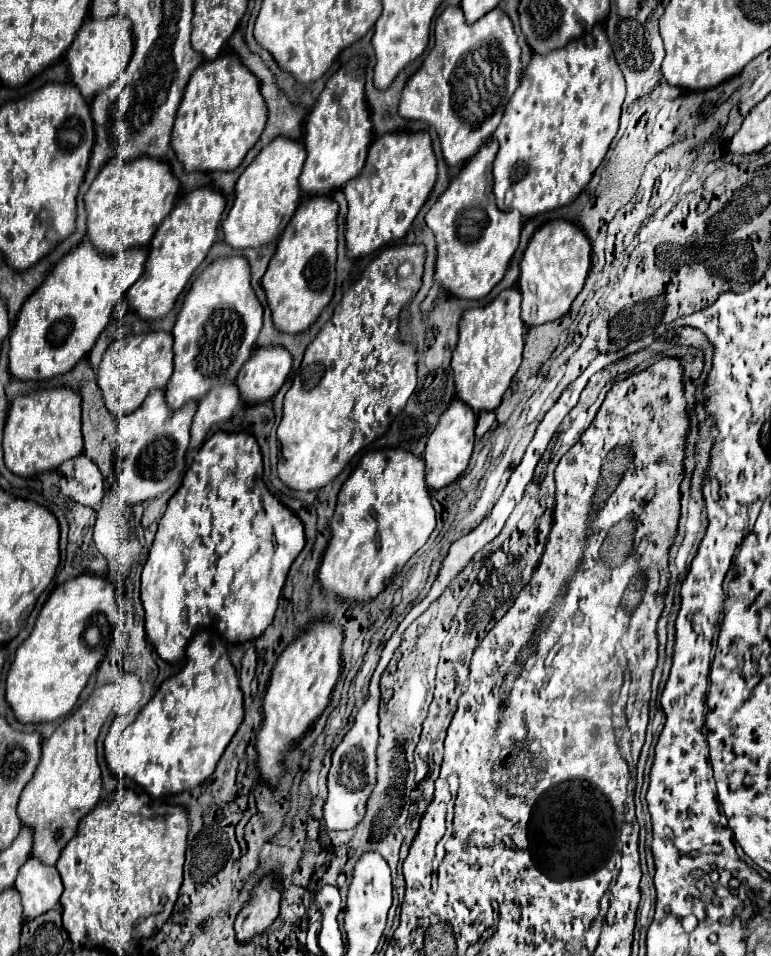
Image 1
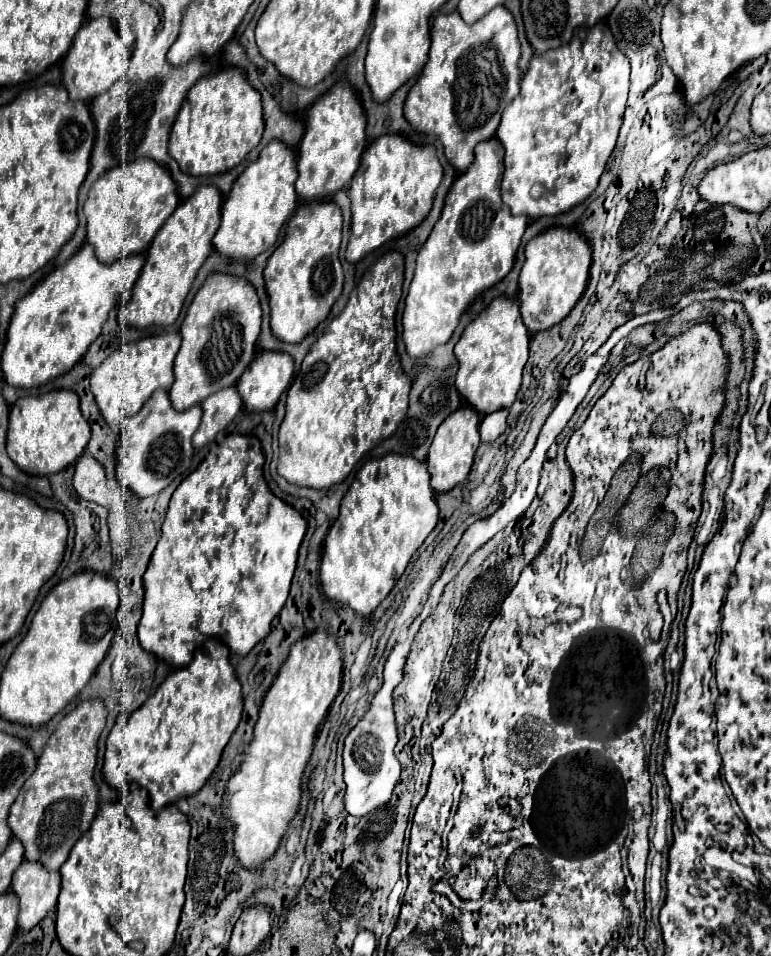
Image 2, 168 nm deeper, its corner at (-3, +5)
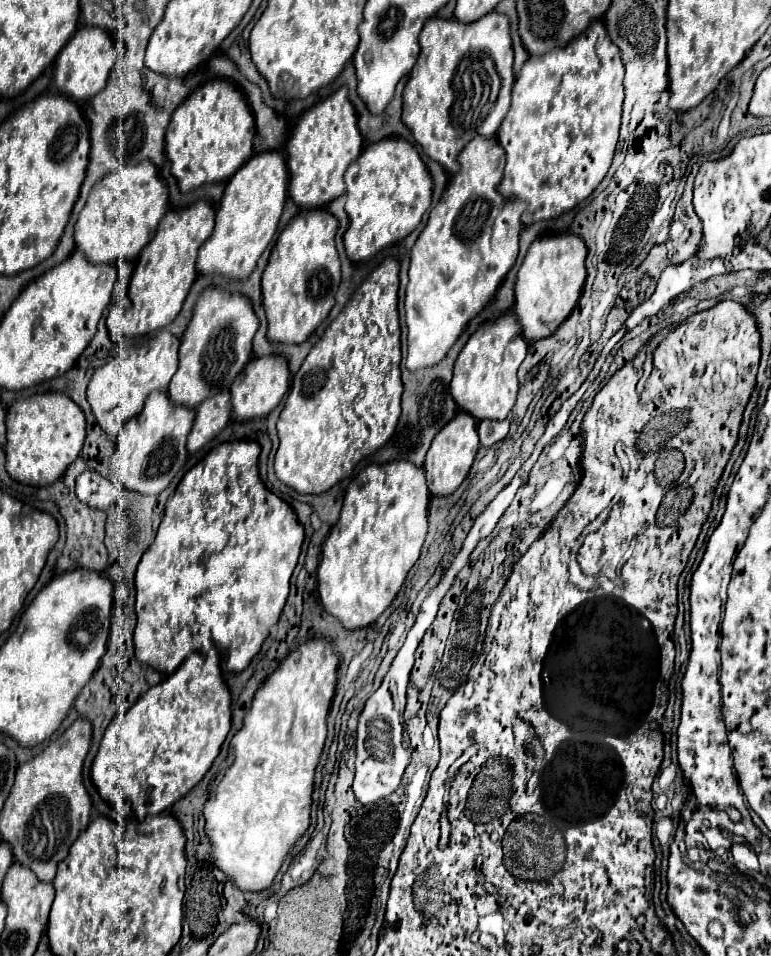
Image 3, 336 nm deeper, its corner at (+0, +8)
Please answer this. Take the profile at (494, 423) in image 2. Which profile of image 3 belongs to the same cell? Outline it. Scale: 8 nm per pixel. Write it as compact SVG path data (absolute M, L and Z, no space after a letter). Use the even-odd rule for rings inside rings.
M483 420L479 422L477 426L477 432L479 432L479 440L481 440L481 446L493 446L495 442L503 440L509 432L509 420Z

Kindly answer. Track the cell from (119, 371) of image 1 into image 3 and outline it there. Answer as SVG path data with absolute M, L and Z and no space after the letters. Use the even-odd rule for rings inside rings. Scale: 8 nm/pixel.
M159 332L149 342L141 346L127 346L121 348L119 354L109 360L105 366L95 370L89 388L87 388L87 402L91 406L93 416L97 418L99 428L113 440L121 434L121 428L127 420L137 416L145 404L145 398L155 392L167 392L167 386L177 372L179 360L179 338L175 338L171 332Z

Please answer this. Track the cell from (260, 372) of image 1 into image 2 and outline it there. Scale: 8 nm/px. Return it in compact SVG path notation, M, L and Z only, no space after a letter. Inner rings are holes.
M262 351L246 367L236 389L248 411L266 411L278 403L278 397L290 385L294 359L284 351Z

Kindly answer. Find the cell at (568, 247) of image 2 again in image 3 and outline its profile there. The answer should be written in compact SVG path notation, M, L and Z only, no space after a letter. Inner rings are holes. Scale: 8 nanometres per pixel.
M553 234L531 244L515 282L515 316L529 342L551 336L573 312L587 276L585 256L587 248L575 234Z

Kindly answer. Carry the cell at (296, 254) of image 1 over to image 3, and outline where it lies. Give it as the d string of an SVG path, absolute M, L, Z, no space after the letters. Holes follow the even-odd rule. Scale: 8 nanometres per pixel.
M315 208L299 212L279 234L261 282L269 342L299 344L329 316L341 280L341 264L333 240L337 228L339 220L333 214Z

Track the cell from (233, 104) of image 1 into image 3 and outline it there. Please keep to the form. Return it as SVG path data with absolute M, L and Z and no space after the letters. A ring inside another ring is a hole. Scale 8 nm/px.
M211 80L200 85L177 108L165 136L165 154L171 160L171 174L177 178L181 192L191 192L211 182L227 182L253 156L253 138L253 114L239 88L231 80Z

